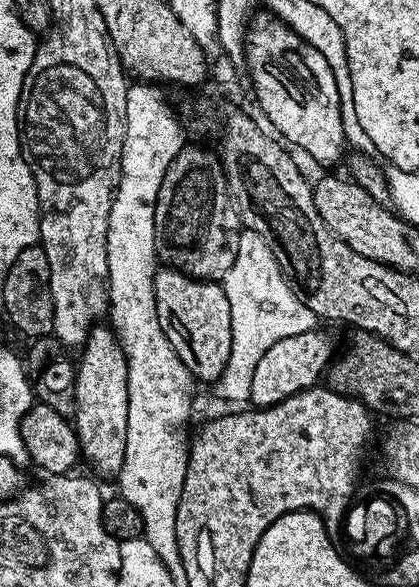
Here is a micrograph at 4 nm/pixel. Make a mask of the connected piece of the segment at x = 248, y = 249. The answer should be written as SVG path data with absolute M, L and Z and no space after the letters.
M242 230L235 265L225 274L223 286L231 305L231 357L211 390L225 403L245 405L249 403L251 377L255 377L259 357L263 357L275 341L283 341L283 337L314 330L315 316L303 301L299 301L281 274L275 253L271 253L265 237L254 231Z

